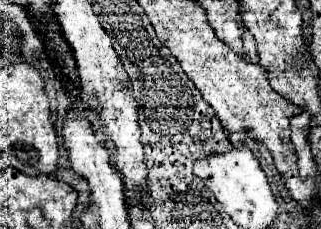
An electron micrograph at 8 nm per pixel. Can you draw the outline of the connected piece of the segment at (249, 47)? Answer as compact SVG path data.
M245 29L243 33L243 57L249 57L251 63L259 63L259 53L257 53L257 43L255 43L255 37Z

